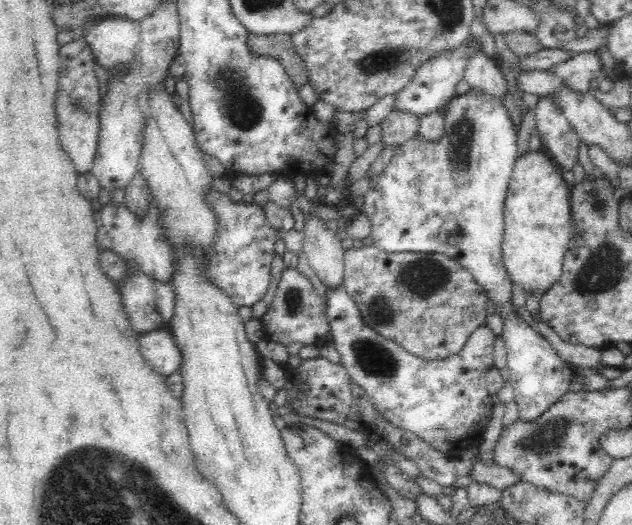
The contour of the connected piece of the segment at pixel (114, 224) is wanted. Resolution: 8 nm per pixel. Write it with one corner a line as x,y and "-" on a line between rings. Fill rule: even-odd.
150,200
150,210
144,218
130,212
123,204
104,204
102,208
94,212
97,224
97,245
100,250
110,249
118,253
124,260
134,259
140,269
154,277
156,282
169,282
174,272
175,260
171,246
165,241
164,235
159,230
159,214
157,208

